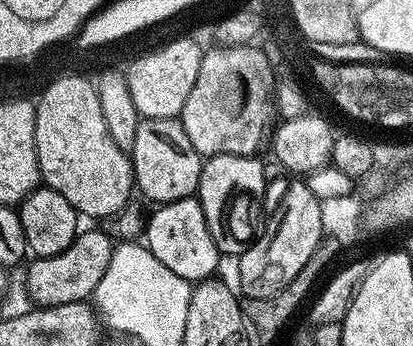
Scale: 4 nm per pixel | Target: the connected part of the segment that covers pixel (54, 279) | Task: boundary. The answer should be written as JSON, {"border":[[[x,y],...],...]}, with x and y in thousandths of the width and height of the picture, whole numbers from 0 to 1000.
{"border":[[[199,665],[153,731],[111,749],[82,746],[70,772],[70,798],[58,798],[56,815],[97,890],[213,867],[240,812],[249,812],[249,789],[259,789],[276,711],[276,694],[264,694],[249,671]]]}

